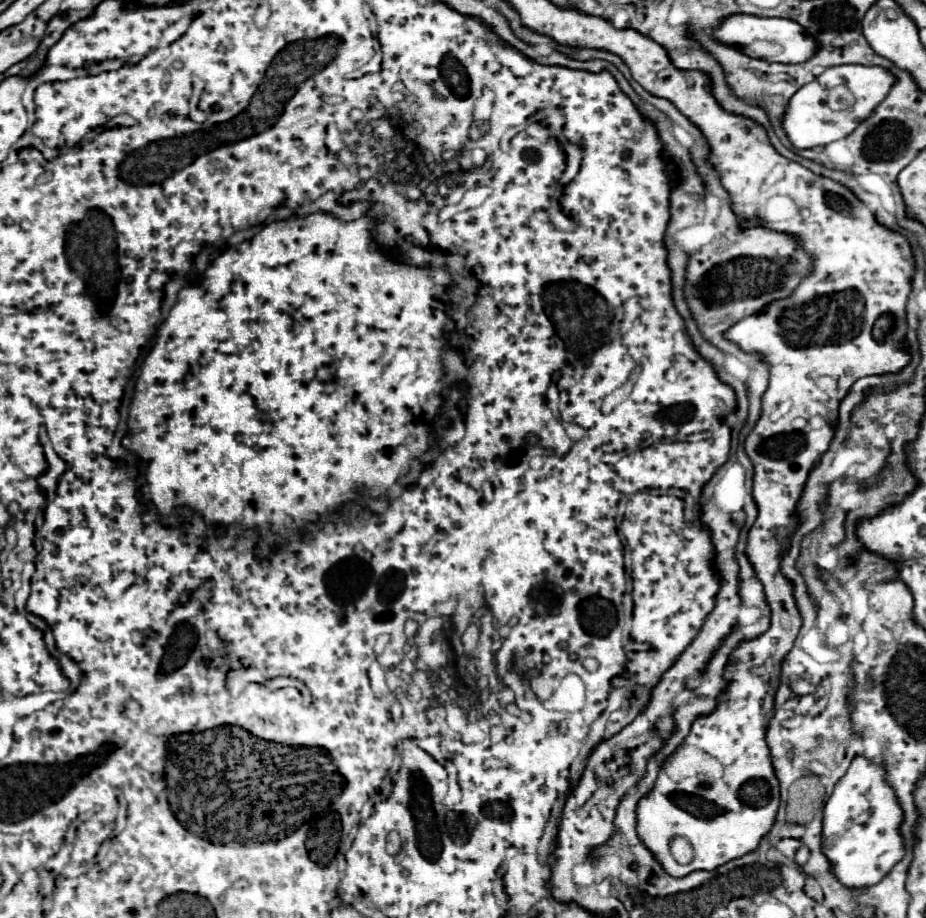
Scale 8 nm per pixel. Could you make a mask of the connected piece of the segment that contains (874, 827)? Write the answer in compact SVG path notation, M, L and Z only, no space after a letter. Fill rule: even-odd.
M856 756L848 772L834 786L834 792L824 806L822 818L822 854L828 858L830 870L836 880L850 890L866 890L878 884L904 858L900 824L902 808L898 806L894 790L884 780L884 768L874 762L868 762L864 756Z

